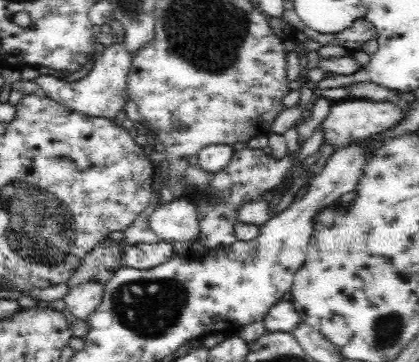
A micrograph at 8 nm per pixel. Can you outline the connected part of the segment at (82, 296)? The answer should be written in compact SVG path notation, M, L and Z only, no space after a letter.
M87 283L69 291L63 301L75 319L87 320L102 300L103 286Z

